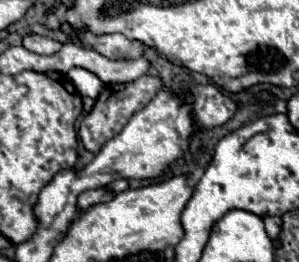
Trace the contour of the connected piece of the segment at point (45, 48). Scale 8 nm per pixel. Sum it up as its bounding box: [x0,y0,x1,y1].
[22,34,62,54]

